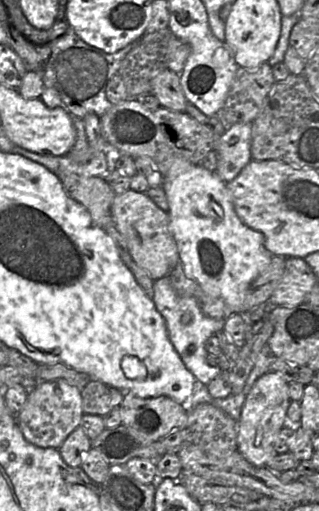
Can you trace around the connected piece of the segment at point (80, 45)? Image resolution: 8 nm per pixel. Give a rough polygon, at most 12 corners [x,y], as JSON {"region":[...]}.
{"region":[[72,29],[32,43],[44,87],[57,90],[73,117],[66,155],[91,158],[84,122],[112,103],[109,80],[142,38],[108,54]]}

